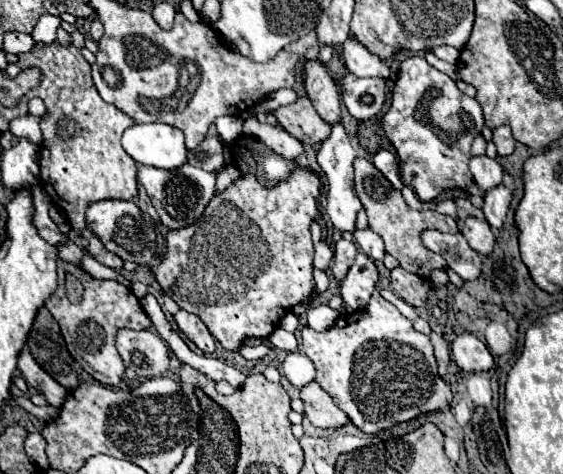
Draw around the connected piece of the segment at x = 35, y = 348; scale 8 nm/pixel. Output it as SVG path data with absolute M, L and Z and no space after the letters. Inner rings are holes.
M45 307L37 311L33 327L27 335L27 347L33 359L41 365L41 369L45 369L45 373L49 373L65 389L75 389L79 385L59 325Z

